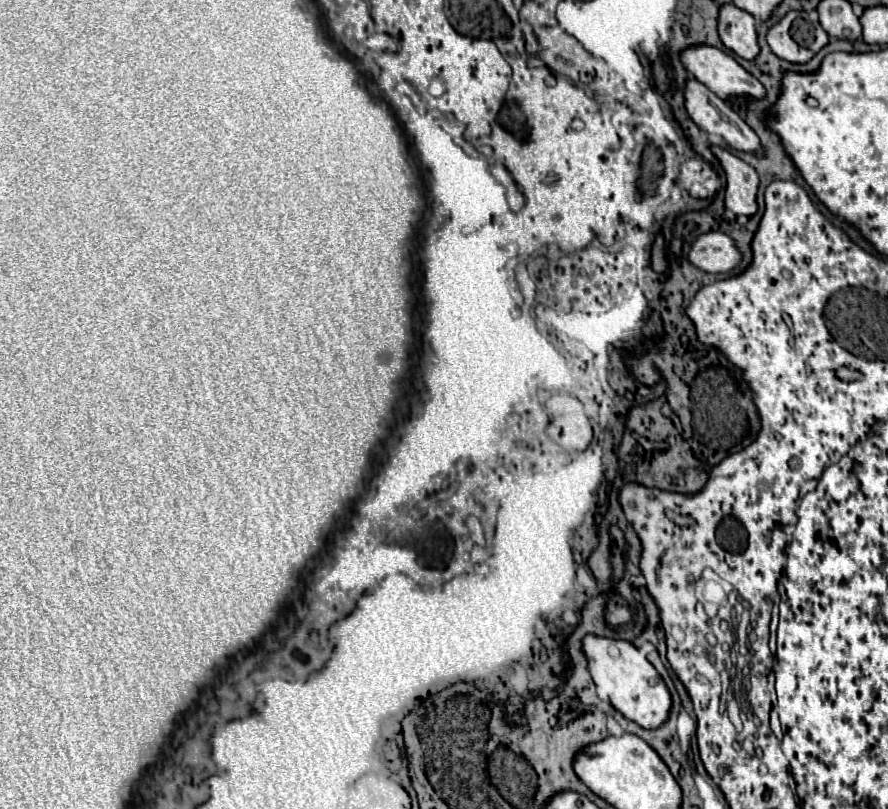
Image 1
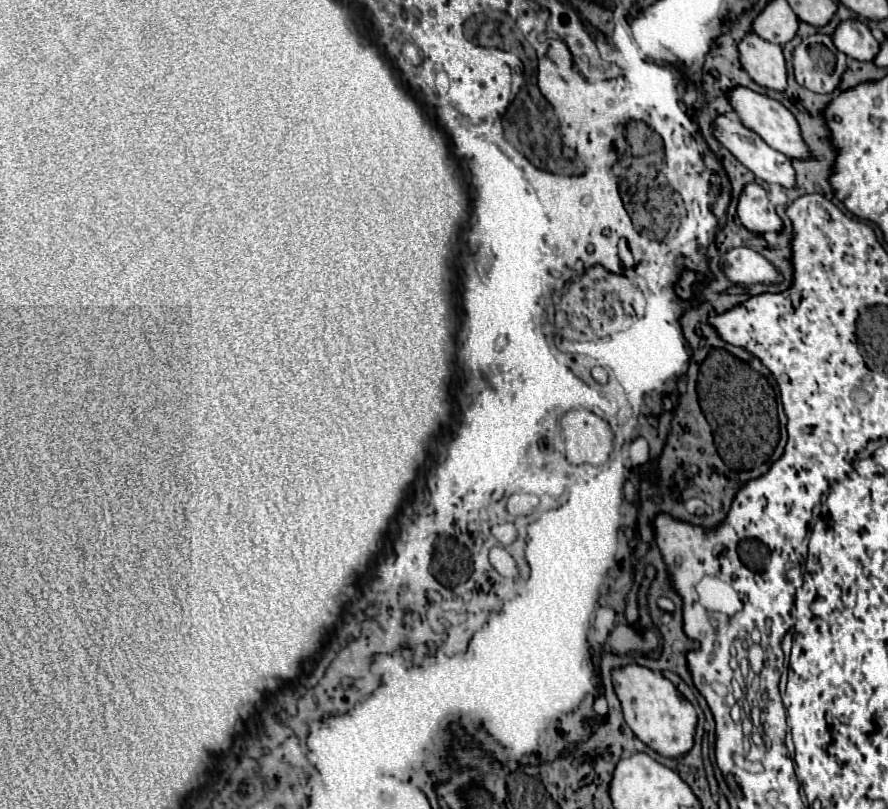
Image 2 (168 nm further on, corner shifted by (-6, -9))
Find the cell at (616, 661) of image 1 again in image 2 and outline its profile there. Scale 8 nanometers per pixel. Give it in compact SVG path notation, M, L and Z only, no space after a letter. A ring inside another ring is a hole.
M630 663L612 669L612 685L622 705L622 715L640 741L664 757L680 757L692 747L696 711L684 695L662 675L648 667Z

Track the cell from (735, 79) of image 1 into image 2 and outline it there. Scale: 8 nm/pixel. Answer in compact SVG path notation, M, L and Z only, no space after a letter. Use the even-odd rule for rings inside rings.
M734 87L734 91L726 91L726 99L728 99L732 111L736 113L736 117L742 121L742 125L748 127L750 131L754 131L756 135L760 135L772 149L776 149L788 157L796 157L796 159L806 159L810 155L808 147L804 145L804 141L800 137L798 121L780 101L766 97L762 93L756 93L748 87Z

